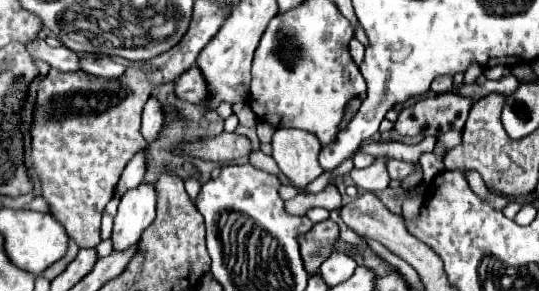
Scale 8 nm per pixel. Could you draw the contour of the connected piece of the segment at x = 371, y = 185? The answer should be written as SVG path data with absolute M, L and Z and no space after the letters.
M379 156L375 158L375 162L367 168L367 170L353 170L351 176L353 176L353 182L363 188L363 190L369 190L369 192L375 192L375 190L385 190L389 186L389 174L387 174L387 166L385 166L385 156Z

